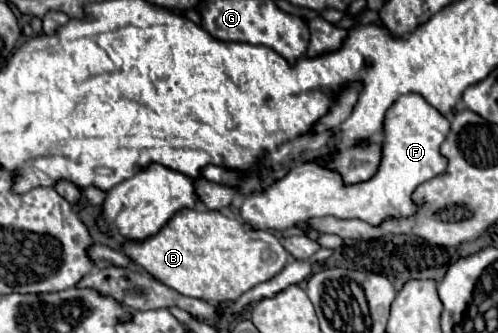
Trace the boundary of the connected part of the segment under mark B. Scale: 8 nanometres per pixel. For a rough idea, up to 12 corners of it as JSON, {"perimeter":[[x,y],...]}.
{"perimeter":[[178,211],[124,251],[160,283],[210,303],[288,263],[274,233]]}

